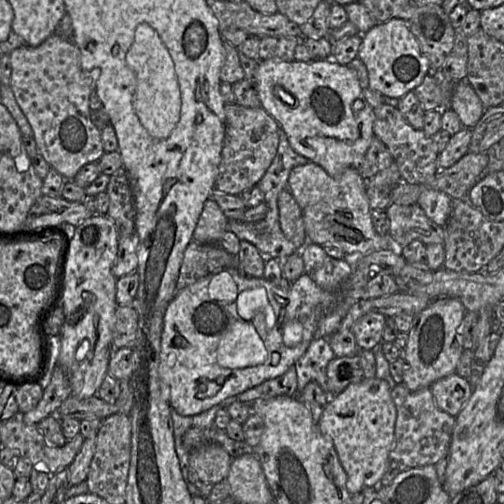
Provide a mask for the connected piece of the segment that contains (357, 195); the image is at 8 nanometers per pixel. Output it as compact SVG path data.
M308 162L290 171L287 188L301 209L308 242L321 247L325 244L340 247L352 269L360 256L379 250L398 249L388 235L375 232L366 196L366 180L355 167L349 167L339 178L333 178L319 165Z

